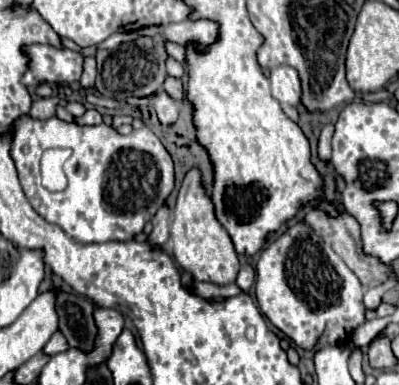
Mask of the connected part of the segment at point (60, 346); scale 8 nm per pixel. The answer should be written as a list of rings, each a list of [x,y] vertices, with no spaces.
[[[55,331],[53,337],[47,341],[47,345],[43,347],[43,353],[49,355],[49,357],[53,357],[53,355],[63,353],[63,351],[67,351],[67,349],[69,349],[69,345],[65,343],[65,335],[61,335],[61,331]]]

